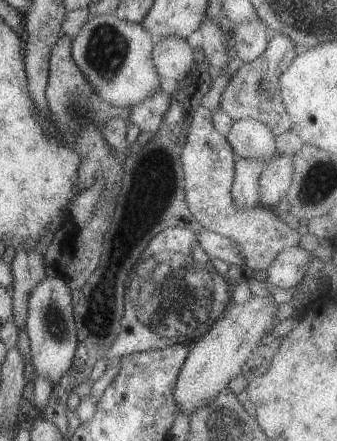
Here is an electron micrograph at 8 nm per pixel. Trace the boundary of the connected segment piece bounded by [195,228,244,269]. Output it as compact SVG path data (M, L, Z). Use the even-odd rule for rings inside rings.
M203 228L195 236L199 246L207 253L208 257L219 258L227 265L237 264L244 269L244 258L241 256L240 246L229 238Z

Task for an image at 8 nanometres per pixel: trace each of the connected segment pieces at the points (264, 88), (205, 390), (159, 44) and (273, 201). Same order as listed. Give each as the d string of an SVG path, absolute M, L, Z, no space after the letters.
M272 32L267 48L255 60L243 63L233 74L228 76L227 86L220 96L220 109L233 121L237 119L255 119L265 124L277 136L291 130L292 122L280 99L280 76L291 64L296 55L294 44L284 34Z
M255 295L252 296L250 301L243 304L233 303L233 306L224 313L223 318L217 319L215 324L212 324L211 328L203 333L203 336L198 337L194 342L188 343L189 352L179 369L172 390L177 413L189 415L195 409L205 408L219 392L224 390L229 380L240 374L243 363L249 358L259 339L267 330L271 330L273 317L277 309L277 304L273 299L270 296L262 298Z
M174 36L155 40L151 51L157 76L171 78L178 82L187 76L193 64L192 56L193 49L189 48L187 41Z
M289 155L271 158L258 178L258 204L274 210L281 198L286 196L292 172L292 158Z

